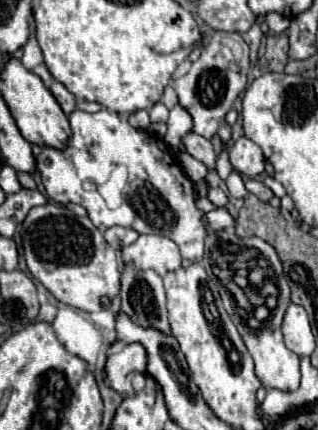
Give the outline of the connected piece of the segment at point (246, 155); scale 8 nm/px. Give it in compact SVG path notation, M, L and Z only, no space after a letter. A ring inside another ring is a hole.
M239 137L231 145L229 161L235 171L239 171L241 175L247 175L247 177L257 177L265 171L265 157L263 157L259 145L249 141L247 137Z

